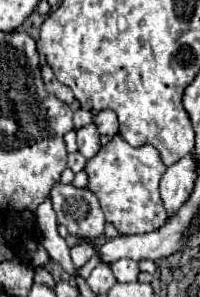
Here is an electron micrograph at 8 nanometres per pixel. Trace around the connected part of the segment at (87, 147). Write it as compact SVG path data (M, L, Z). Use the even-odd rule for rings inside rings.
M91 123L91 125L85 125L83 129L79 129L79 131L77 131L77 143L79 143L79 151L81 151L87 159L91 159L91 157L99 151L99 147L101 147L97 127Z

